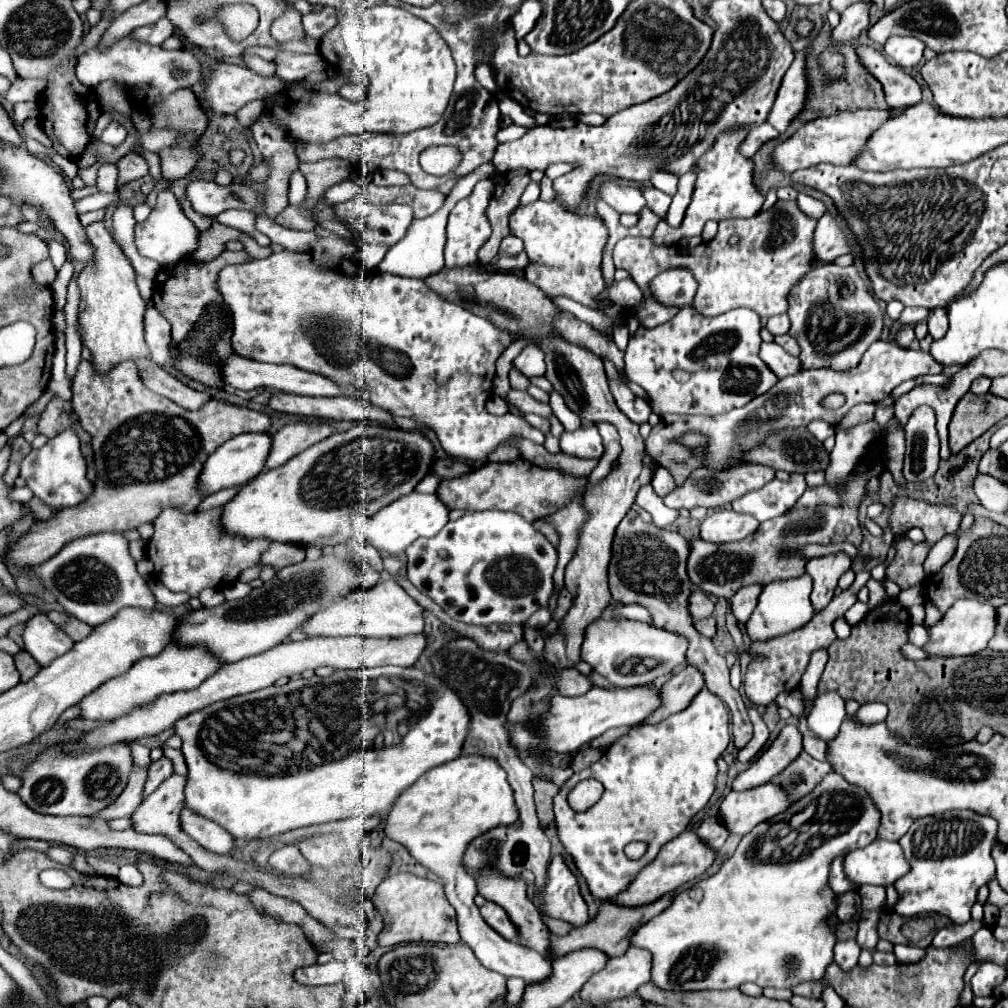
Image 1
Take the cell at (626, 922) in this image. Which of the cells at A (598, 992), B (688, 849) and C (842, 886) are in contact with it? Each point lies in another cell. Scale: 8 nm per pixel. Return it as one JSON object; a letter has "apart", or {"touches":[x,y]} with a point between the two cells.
{"A":{"touches":[622,954]},"B":{"touches":[644,904]},"C":"apart"}

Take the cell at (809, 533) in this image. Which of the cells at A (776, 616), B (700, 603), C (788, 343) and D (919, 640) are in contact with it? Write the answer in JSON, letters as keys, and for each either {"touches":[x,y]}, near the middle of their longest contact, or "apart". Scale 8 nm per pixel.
{"A":{"touches":[784,579]},"B":{"touches":[701,590]},"C":"apart","D":"apart"}

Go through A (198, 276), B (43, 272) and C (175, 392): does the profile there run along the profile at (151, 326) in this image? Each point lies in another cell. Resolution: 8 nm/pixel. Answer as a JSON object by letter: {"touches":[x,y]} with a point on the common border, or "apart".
{"A":{"touches":[170,329]},"B":"apart","C":{"touches":[158,364]}}

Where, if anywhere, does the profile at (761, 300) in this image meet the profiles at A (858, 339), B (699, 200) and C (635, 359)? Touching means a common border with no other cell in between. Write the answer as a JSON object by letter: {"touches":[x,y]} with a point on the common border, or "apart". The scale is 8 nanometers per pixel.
{"A":{"touches":[795,286]},"B":{"touches":[739,217]},"C":{"touches":[724,312]}}

